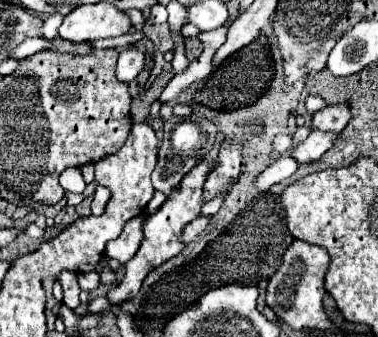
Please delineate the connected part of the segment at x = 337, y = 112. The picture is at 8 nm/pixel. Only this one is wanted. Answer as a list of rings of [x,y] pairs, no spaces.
[[[335,102],[335,104],[327,104],[323,110],[313,114],[311,128],[319,128],[325,132],[341,132],[349,120],[351,120],[349,104]]]

